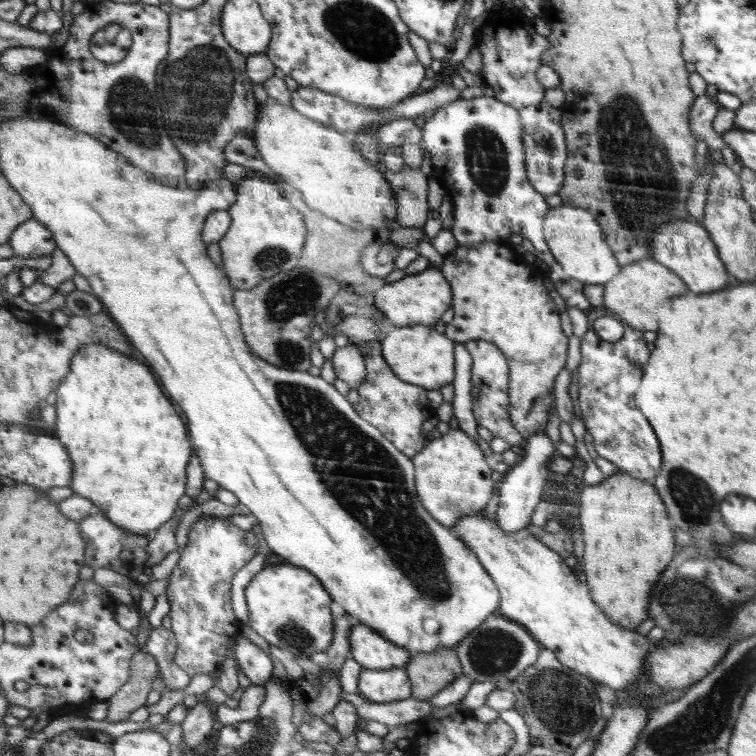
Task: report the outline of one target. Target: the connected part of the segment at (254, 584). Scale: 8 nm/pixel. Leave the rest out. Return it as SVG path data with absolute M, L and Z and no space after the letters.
M288 562L264 566L246 586L245 596L250 621L248 625L270 646L296 657L312 657L325 652L332 641L332 597L321 579L309 570Z

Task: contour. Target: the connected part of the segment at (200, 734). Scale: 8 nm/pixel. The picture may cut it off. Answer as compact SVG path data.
M199 698L197 705L190 708L181 726L185 746L199 746L215 726L214 707L208 701Z

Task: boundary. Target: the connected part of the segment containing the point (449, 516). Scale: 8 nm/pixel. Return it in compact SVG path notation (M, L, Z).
M459 427L450 429L440 438L435 438L414 456L414 466L418 466L416 489L425 509L442 526L451 530L459 518L481 512L494 494L492 470L482 456L482 450Z

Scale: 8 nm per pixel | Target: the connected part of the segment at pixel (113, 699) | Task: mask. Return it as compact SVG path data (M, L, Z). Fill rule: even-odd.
M139 650L130 662L130 674L126 686L121 686L107 700L108 714L106 721L112 723L127 721L131 713L146 703L146 698L152 690L152 682L157 676L158 660L146 650Z

